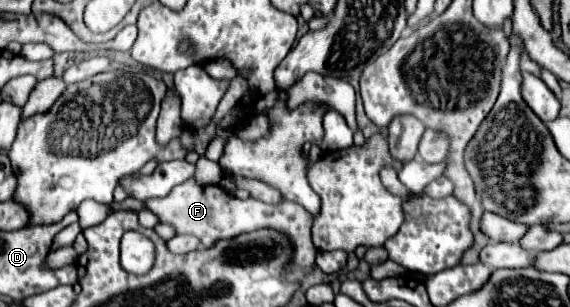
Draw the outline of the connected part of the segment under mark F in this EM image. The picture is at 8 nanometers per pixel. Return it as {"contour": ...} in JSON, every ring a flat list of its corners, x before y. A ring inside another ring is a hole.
{"contour":[[194,178,178,184,166,198,146,200,144,206,158,216,160,222,170,224,176,234,192,234,200,240,202,248,208,248,208,244,214,244,214,240,232,240,232,236,238,236,242,232,254,232,258,228,270,228,276,232,282,232,290,236,290,244,294,248,294,256,288,264,288,270,296,268,312,268,316,262,316,246,310,238,312,218,310,212,306,212,300,204,294,202,280,202,280,204,266,204,262,200,240,200,232,194,228,194,222,186,200,186]]}

